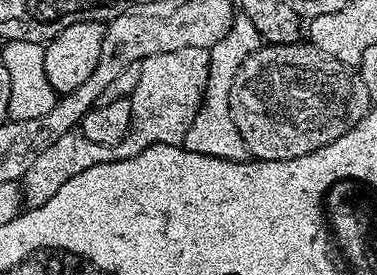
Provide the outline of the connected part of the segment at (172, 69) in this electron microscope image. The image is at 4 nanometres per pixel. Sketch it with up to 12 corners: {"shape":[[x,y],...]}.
{"shape":[[206,48],[138,65],[131,125],[111,148],[65,133],[21,181],[36,208],[69,178],[154,144],[182,145],[202,104]]}

